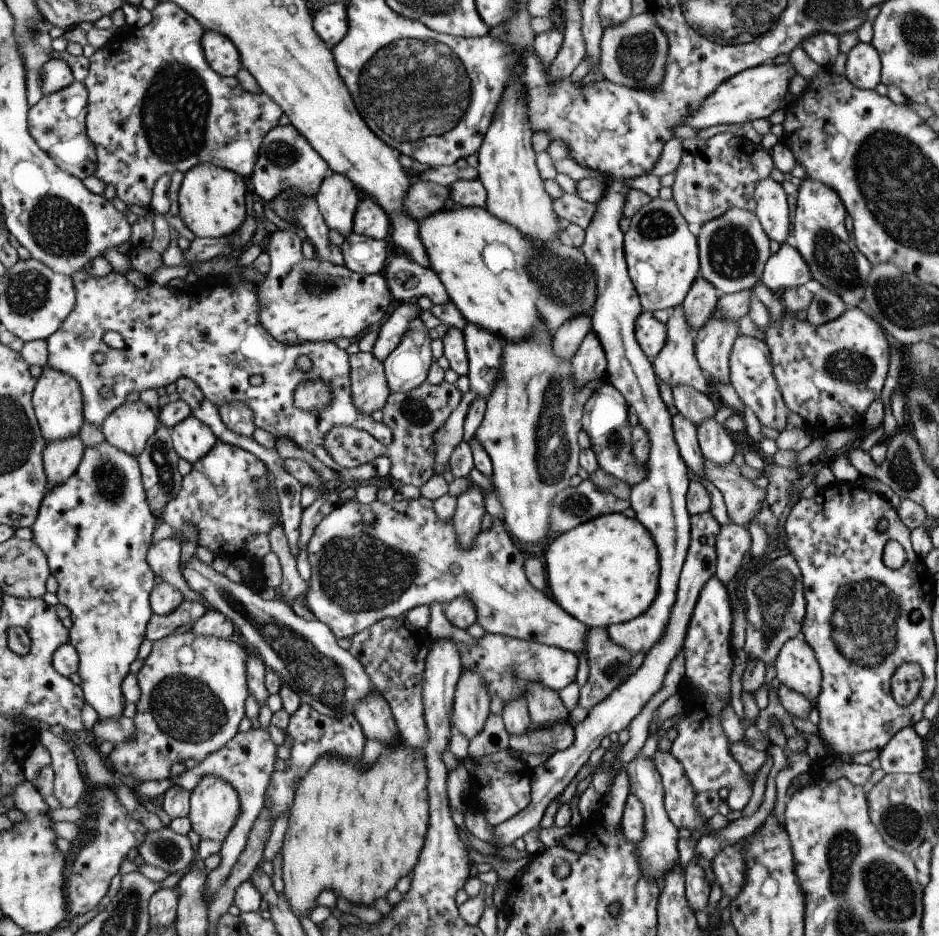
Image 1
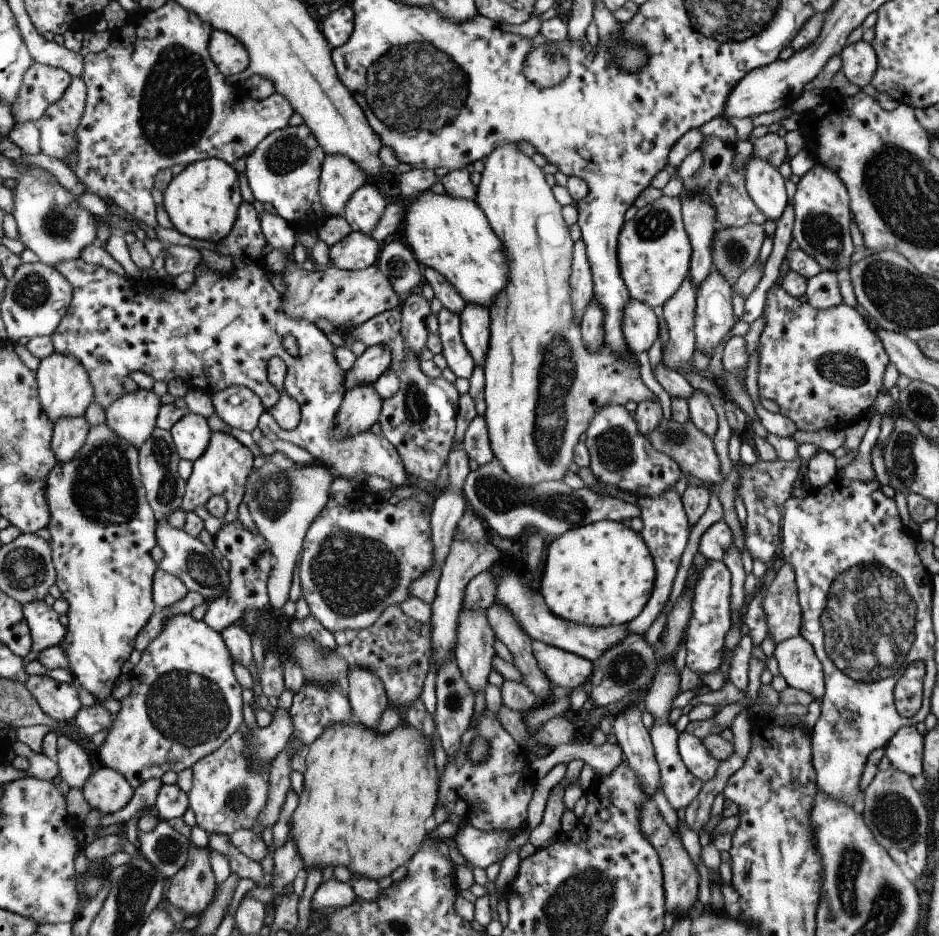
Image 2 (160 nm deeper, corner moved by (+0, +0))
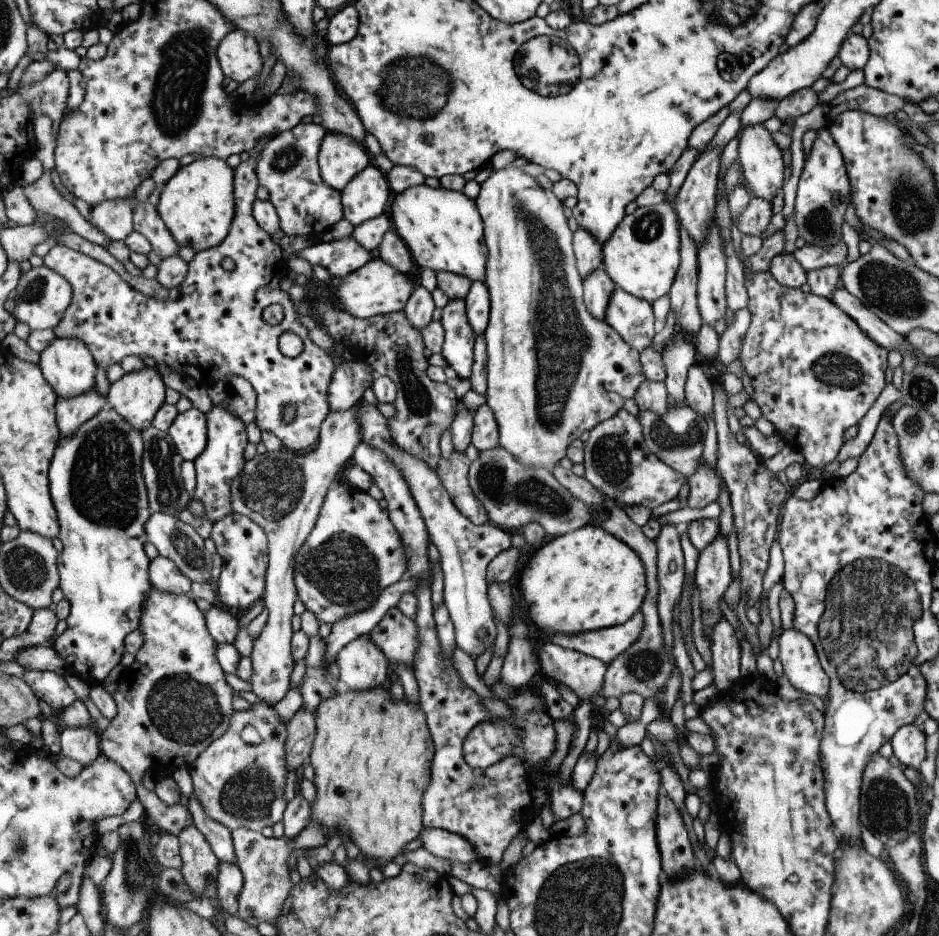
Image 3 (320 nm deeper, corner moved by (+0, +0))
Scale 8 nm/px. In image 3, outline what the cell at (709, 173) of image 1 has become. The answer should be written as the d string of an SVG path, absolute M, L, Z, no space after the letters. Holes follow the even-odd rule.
M751 197L745 210L736 219L736 227L743 235L761 238L773 212L771 203L759 197Z

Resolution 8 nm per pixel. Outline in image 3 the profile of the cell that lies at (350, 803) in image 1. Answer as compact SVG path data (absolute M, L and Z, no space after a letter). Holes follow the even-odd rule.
M382 684L367 691L341 688L318 702L314 712L316 731L307 758L313 768L312 783L316 790L316 798L310 803L311 820L328 830L328 845L335 844L336 837L340 836L339 828L343 827L360 850L359 859L367 866L372 859L383 866L397 854L403 854L405 844L415 839L423 829L420 804L429 780L434 751L424 712L418 704L408 702L405 698L394 701L387 688Z

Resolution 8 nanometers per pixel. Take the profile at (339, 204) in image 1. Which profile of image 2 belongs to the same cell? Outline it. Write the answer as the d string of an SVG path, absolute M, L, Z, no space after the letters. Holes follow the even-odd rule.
M324 155L318 176L318 195L326 218L341 215L350 194L367 181L366 174L346 156Z

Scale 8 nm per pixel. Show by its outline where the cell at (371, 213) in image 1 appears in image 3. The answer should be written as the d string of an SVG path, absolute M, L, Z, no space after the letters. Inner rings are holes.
M373 163L367 165L340 190L343 218L353 226L383 213L389 198L385 173Z

